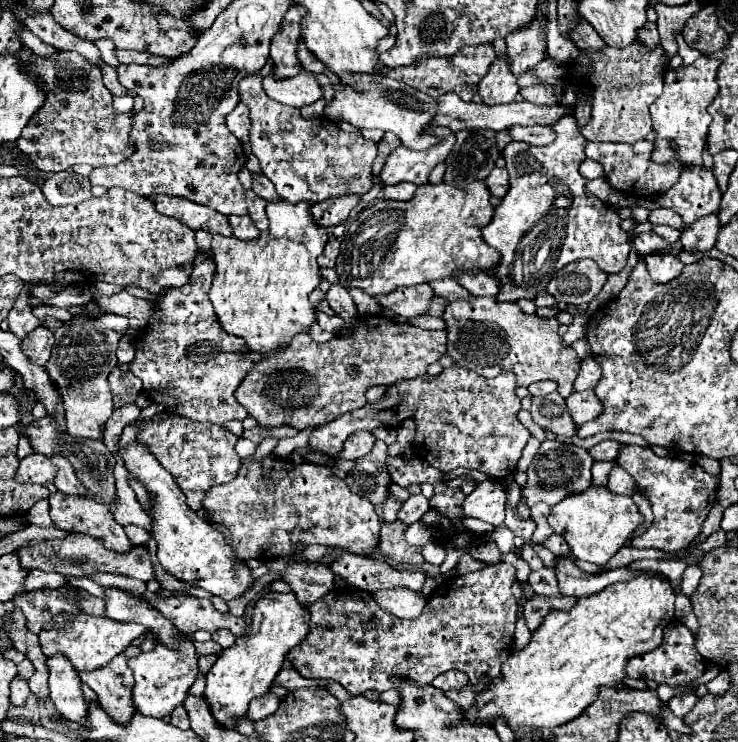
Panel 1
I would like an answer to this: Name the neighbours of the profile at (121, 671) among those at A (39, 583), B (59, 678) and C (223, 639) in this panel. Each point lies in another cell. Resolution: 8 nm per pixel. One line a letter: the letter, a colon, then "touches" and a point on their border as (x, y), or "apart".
A: apart
B: touches (79, 677)
C: apart

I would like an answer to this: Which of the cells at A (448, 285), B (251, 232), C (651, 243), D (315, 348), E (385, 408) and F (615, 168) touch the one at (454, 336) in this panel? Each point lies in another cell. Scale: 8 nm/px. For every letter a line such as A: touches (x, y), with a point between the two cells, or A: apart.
A: touches (459, 298)
B: apart
C: apart
D: touches (446, 341)
E: touches (489, 377)
F: apart

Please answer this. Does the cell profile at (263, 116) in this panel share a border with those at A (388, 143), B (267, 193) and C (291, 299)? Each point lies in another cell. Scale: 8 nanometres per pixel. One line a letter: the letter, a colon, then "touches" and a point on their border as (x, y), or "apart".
A: touches (374, 158)
B: touches (273, 184)
C: touches (297, 202)

